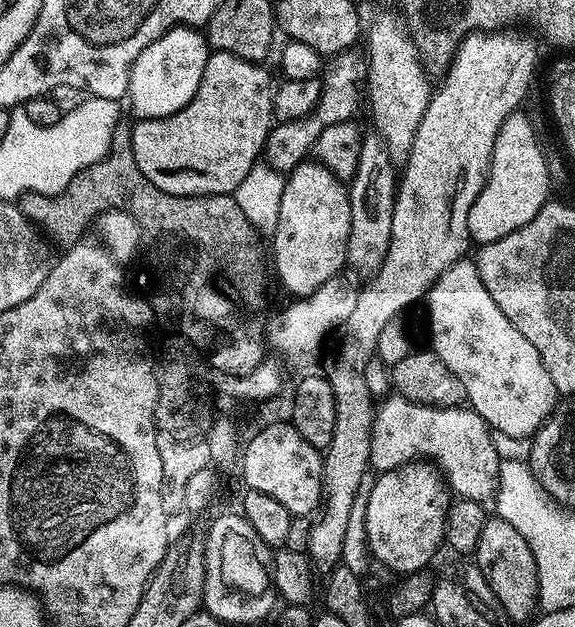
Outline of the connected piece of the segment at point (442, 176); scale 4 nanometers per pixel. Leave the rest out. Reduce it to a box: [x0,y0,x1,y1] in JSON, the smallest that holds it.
[305,29,538,573]

